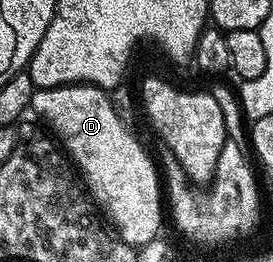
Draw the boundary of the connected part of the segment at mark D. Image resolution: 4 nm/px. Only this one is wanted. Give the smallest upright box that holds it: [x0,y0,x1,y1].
[30,84,164,246]

